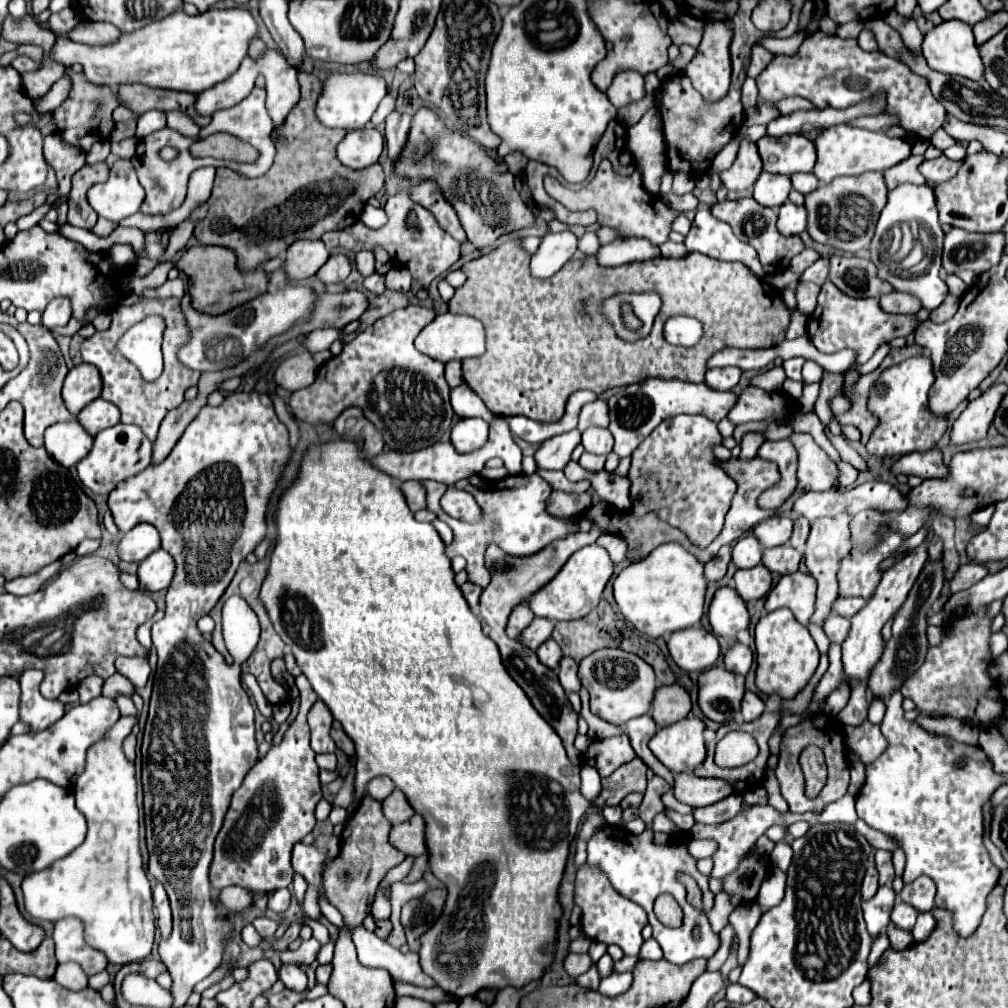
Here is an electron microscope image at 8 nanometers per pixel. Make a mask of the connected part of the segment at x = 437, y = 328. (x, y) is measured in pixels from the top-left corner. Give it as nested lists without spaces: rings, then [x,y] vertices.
[[[444,313],[436,315],[436,319],[426,325],[420,335],[416,337],[416,347],[420,353],[428,355],[430,359],[448,363],[448,361],[462,361],[466,357],[480,357],[486,349],[486,333],[484,327],[478,319],[468,317],[468,315],[454,315],[454,313]]]

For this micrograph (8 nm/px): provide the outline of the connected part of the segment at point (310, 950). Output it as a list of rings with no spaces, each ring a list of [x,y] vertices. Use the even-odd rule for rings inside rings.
[[[316,939],[302,941],[302,945],[296,951],[285,950],[280,954],[282,963],[296,963],[296,965],[310,965],[316,959],[316,953],[320,949],[320,943]]]

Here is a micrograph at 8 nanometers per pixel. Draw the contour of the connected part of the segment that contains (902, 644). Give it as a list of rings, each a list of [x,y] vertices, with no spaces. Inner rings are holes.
[[[928,559],[928,563],[920,571],[914,587],[910,589],[908,599],[894,615],[892,637],[884,643],[884,653],[868,675],[868,691],[872,693],[874,699],[884,699],[886,695],[892,695],[894,691],[898,691],[902,687],[902,683],[910,675],[914,675],[914,671],[918,671],[918,667],[924,663],[926,651],[928,651],[928,639],[926,639],[928,609],[940,597],[942,587],[944,587],[944,563],[942,563],[942,559],[940,561]]]

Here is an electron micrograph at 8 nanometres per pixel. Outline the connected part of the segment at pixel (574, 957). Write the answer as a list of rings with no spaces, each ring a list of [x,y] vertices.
[[[570,953],[570,955],[566,957],[566,961],[564,961],[566,971],[568,971],[570,975],[574,975],[574,977],[586,973],[586,971],[590,969],[590,965],[592,965],[590,955],[580,955],[580,953]]]

